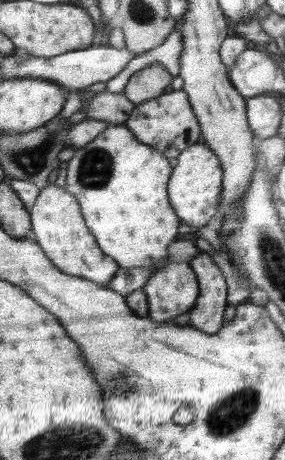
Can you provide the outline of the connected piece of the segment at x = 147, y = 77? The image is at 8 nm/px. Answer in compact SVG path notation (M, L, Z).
M152 63L128 78L123 94L134 104L141 104L164 94L164 88L174 76L166 67Z

